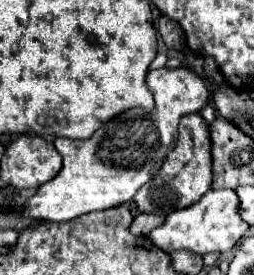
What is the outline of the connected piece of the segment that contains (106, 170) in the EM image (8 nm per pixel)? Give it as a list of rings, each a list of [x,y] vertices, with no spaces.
[[[185,67],[153,69],[147,73],[147,85],[155,97],[151,111],[133,107],[107,121],[89,139],[55,139],[55,149],[63,157],[63,169],[37,189],[27,201],[23,217],[71,221],[91,211],[111,209],[131,201],[139,187],[157,175],[163,159],[175,145],[179,119],[189,113],[199,113],[209,101],[209,89],[201,77]]]

